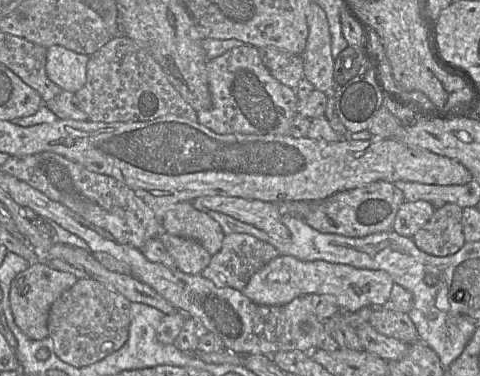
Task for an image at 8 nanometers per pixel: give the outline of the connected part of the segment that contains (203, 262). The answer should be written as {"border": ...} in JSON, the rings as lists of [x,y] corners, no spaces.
{"border":[[[162,230],[159,238],[173,257],[179,271],[190,275],[201,275],[209,265],[212,256],[197,241],[171,235]]]}

